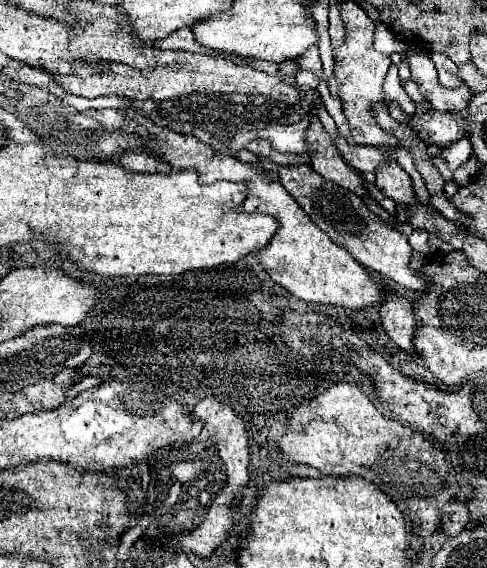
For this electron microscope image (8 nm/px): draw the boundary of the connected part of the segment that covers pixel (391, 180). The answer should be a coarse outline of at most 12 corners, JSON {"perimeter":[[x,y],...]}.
{"perimeter":[[397,162],[375,170],[375,186],[397,204],[415,204]]}

